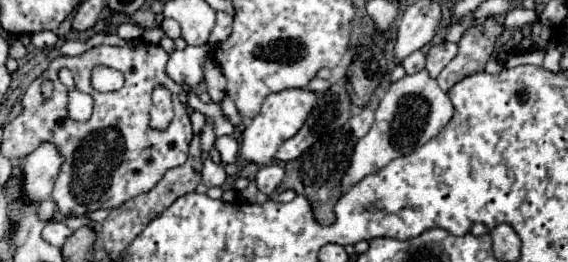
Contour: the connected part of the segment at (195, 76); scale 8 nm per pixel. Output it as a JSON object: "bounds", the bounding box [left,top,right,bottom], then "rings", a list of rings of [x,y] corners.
{"bounds":[165,45,213,87],"rings":[[[187,45],[183,51],[173,51],[169,55],[169,63],[165,67],[165,73],[175,83],[185,83],[189,87],[195,87],[203,79],[203,65],[213,59],[213,47],[191,47]]]}

